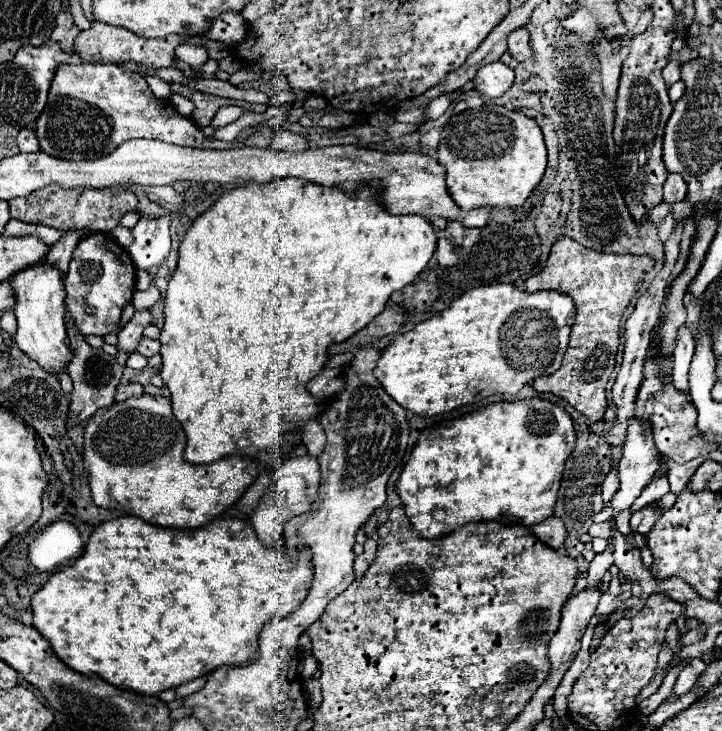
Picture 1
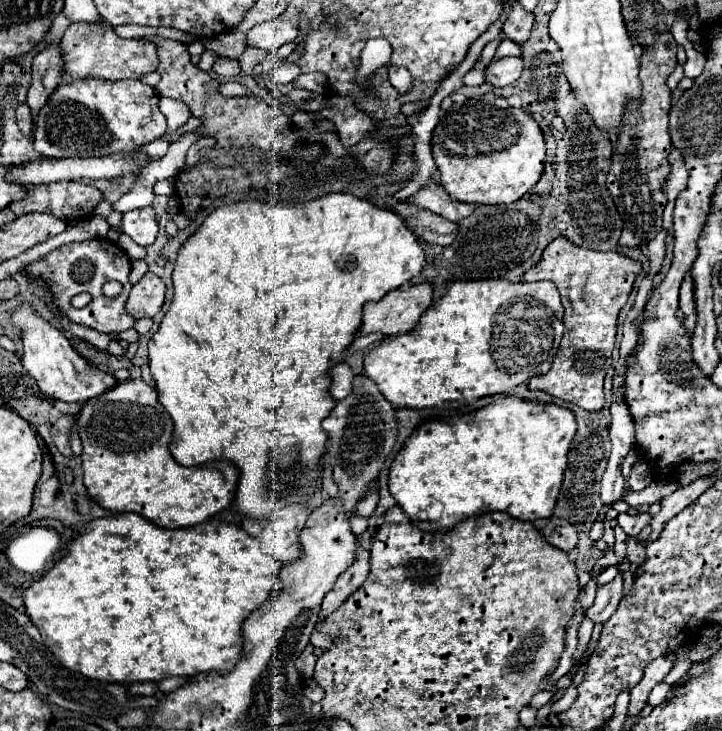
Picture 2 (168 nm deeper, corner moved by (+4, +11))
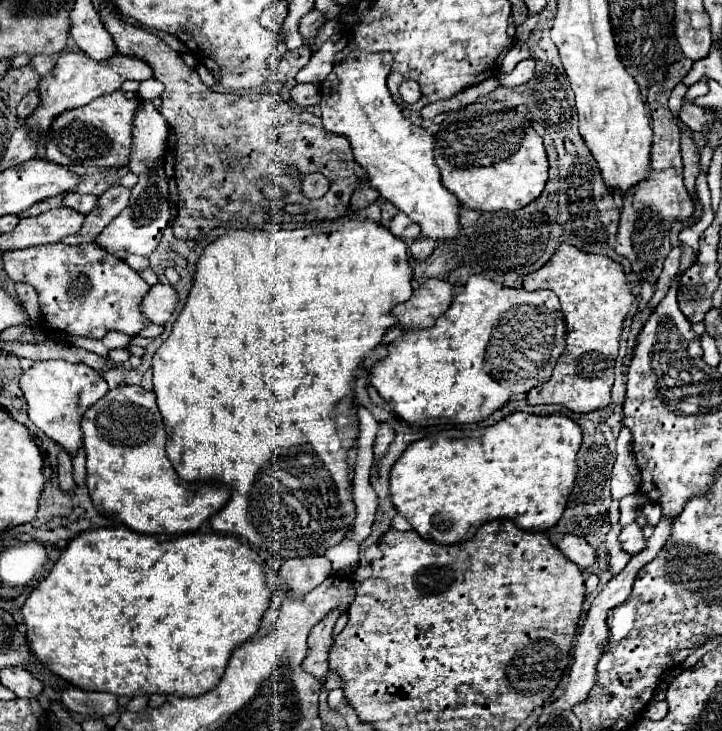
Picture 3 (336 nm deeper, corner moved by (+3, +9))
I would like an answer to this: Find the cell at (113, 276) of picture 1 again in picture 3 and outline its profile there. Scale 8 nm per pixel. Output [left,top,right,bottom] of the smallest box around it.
[2,243,150,339]

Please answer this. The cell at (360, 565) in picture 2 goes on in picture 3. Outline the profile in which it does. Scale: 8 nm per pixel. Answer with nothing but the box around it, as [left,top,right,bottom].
[302,609,340,681]

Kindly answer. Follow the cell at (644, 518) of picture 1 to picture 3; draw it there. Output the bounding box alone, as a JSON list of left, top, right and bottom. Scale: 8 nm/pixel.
[620,523,646,555]

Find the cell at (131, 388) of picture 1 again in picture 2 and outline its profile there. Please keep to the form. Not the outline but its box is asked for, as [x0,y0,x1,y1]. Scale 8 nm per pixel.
[11,303,117,403]

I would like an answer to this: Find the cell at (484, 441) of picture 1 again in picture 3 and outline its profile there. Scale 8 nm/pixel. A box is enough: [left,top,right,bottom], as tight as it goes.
[390,413,582,545]

